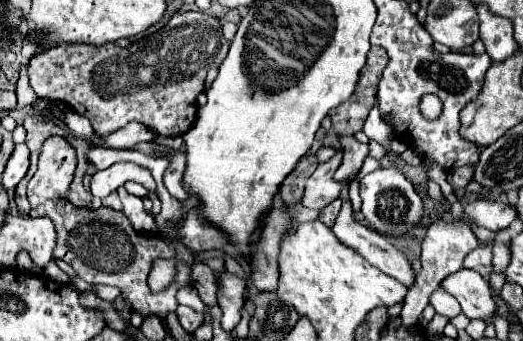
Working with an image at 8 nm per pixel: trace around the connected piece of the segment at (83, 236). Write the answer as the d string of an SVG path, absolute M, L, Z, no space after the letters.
M50 137L42 147L38 169L28 183L28 199L32 205L30 217L50 217L56 227L58 239L54 247L54 259L62 259L64 263L72 265L78 271L78 275L88 283L118 287L126 297L126 301L130 303L132 311L140 313L142 317L156 315L164 319L168 311L176 311L178 307L176 291L190 283L190 265L178 263L174 281L164 291L152 293L148 287L148 275L152 263L156 259L172 259L174 249L156 235L150 237L134 231L126 215L120 211L112 211L106 207L90 211L68 203L64 195L70 187L74 167L76 167L76 155L72 145L66 143L62 137Z

